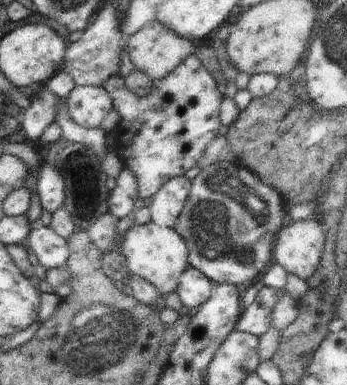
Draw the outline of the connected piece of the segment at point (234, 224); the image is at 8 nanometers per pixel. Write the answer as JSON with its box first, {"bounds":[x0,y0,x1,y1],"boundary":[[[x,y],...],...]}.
{"bounds":[174,160,287,285],"boundary":[[[227,160],[216,162],[209,165],[207,168],[200,170],[198,175],[191,180],[191,188],[188,199],[186,200],[182,213],[176,220],[174,229],[186,240],[189,252],[187,255],[187,262],[193,268],[199,269],[207,278],[217,284],[234,284],[247,285],[258,283],[260,276],[266,271],[268,266],[272,263],[273,246],[276,240],[277,233],[284,227],[287,222],[287,213],[285,211],[285,201],[281,193],[268,184],[263,184],[261,179],[250,169],[244,168],[238,162],[229,162]]]}

